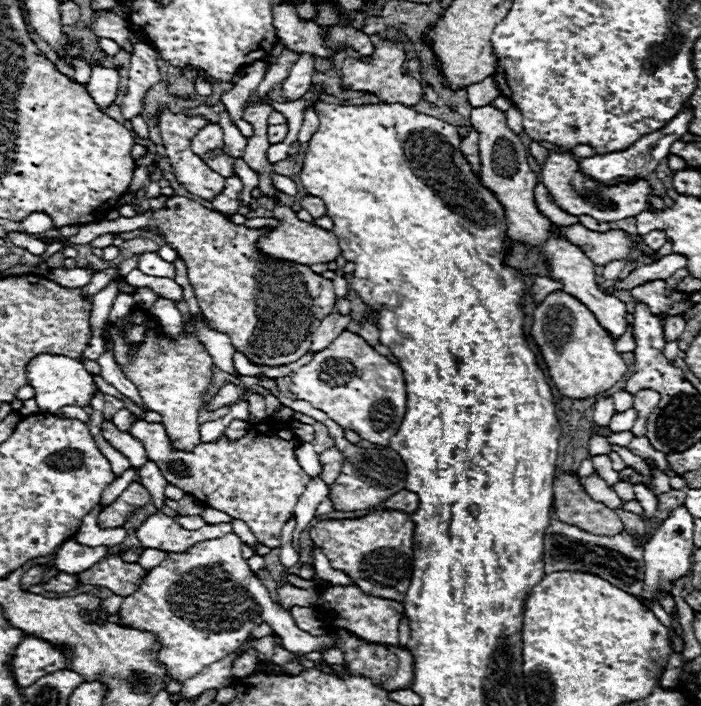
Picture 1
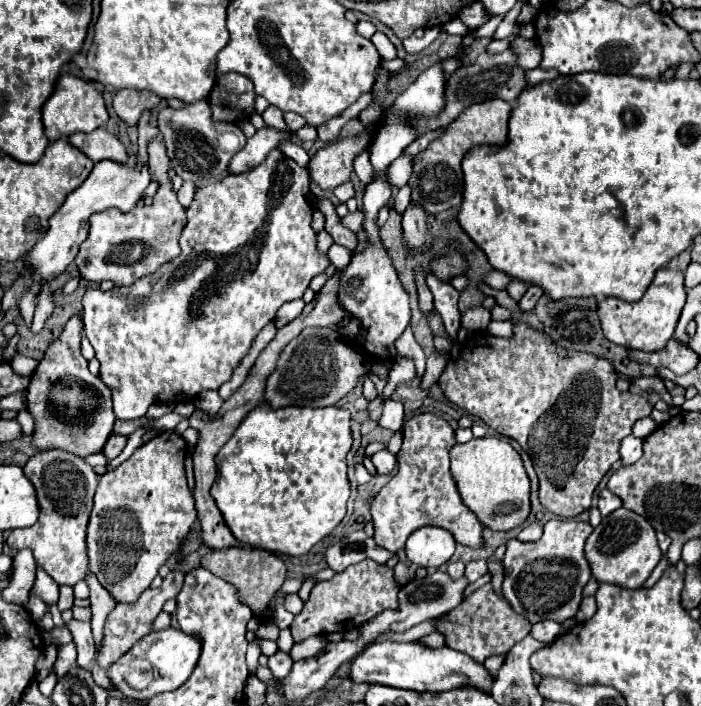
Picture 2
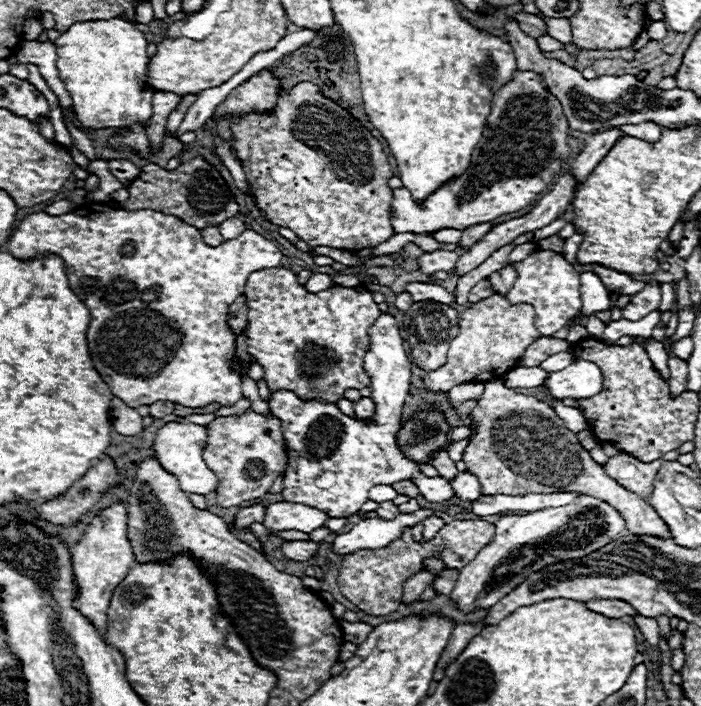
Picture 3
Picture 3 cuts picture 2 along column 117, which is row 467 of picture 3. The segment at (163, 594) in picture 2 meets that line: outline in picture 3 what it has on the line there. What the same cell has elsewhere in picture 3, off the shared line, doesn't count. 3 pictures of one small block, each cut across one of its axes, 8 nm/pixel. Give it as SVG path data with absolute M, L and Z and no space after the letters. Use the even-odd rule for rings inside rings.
M672 450L668 452L664 458L660 460L654 460L654 462L640 462L628 454L620 454L620 456L614 456L608 460L608 464L604 466L606 474L612 476L620 486L628 488L630 492L636 492L638 496L644 496L648 498L652 494L652 488L654 488L654 480L656 480L656 474L660 470L660 466L664 462L670 462L670 460L676 460L678 454Z

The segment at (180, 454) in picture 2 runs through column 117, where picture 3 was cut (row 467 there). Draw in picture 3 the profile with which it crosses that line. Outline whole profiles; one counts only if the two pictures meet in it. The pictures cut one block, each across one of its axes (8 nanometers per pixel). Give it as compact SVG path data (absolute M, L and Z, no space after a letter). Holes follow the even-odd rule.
M492 380L484 384L484 394L470 416L472 426L478 424L478 434L464 452L464 464L478 476L482 494L516 496L530 492L580 492L612 504L624 516L626 528L632 534L670 538L670 530L656 510L644 498L612 480L548 404L538 402L532 396L516 394L500 380Z

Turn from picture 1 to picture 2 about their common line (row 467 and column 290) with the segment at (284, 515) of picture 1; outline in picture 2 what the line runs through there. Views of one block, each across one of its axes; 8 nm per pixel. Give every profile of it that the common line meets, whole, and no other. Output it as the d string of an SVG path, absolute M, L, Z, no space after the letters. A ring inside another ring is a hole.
M272 150L268 154L268 158L252 168L250 172L244 174L230 174L224 180L210 184L210 186L202 186L196 190L194 202L190 204L186 216L188 216L188 224L182 232L180 238L180 246L182 246L182 254L160 266L154 274L136 280L132 286L122 286L122 288L112 288L110 292L102 292L102 290L88 290L84 294L82 300L82 322L84 322L84 334L90 340L90 344L96 350L96 358L100 360L100 378L104 380L104 384L108 388L112 388L112 400L114 400L114 414L120 420L134 420L134 418L142 418L146 414L146 410L150 408L150 404L157 401L175 401L190 402L194 396L198 396L204 390L218 390L220 384L224 384L226 380L230 380L234 368L242 362L242 358L248 354L254 336L268 324L274 320L276 310L294 298L302 298L304 290L308 288L310 280L324 272L324 268L330 264L328 256L320 256L316 252L316 232L310 228L310 220L312 220L312 208L308 202L308 170L300 168L292 158L284 156L284 152L280 150Z

